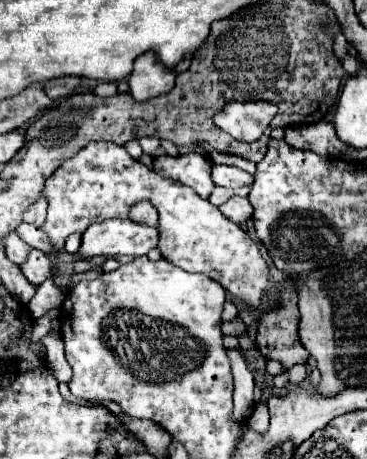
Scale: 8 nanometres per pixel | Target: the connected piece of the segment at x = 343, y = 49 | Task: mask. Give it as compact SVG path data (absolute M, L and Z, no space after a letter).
M342 33L334 35L334 55L336 55L338 61L342 61L348 55L348 41Z

